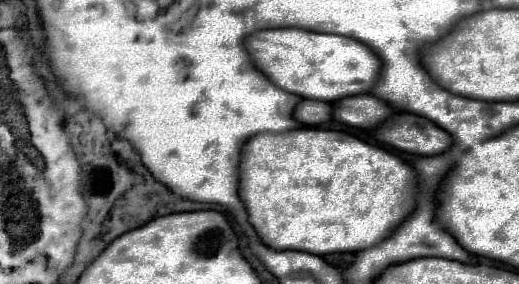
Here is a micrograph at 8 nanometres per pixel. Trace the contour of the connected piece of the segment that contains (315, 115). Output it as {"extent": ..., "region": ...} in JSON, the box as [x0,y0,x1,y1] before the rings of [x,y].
{"extent":[295,100,331,126],"region":[[[303,100],[295,108],[295,120],[303,122],[307,126],[319,126],[325,124],[331,118],[331,104],[329,102],[313,102],[313,100]]]}

